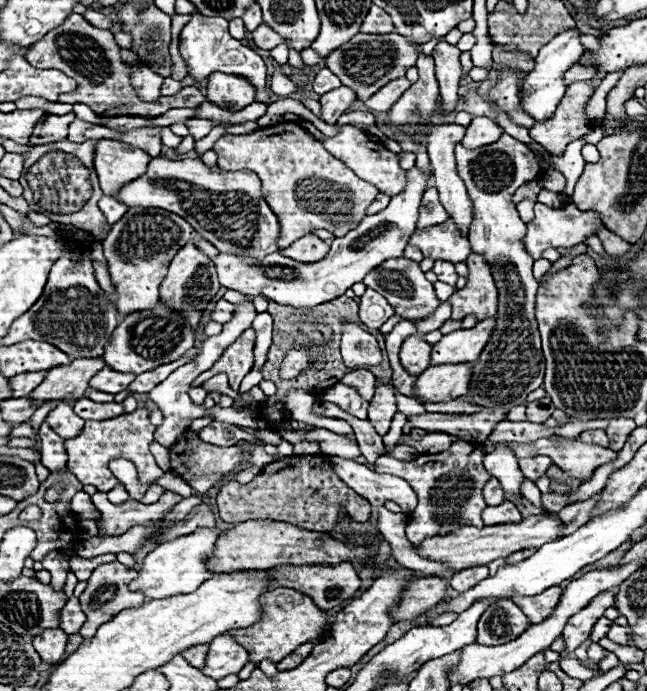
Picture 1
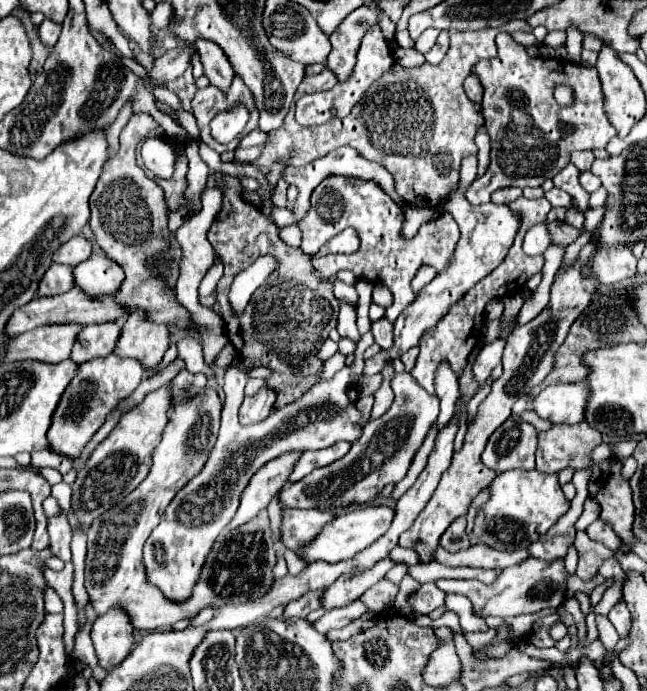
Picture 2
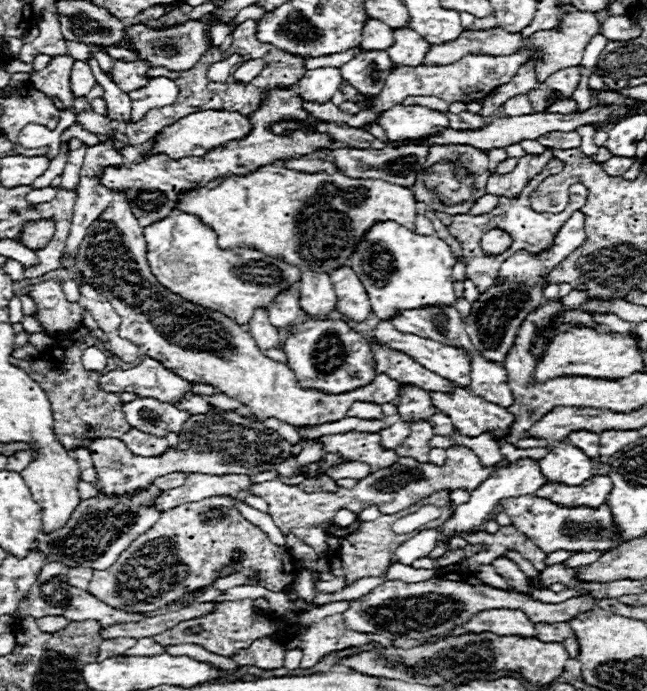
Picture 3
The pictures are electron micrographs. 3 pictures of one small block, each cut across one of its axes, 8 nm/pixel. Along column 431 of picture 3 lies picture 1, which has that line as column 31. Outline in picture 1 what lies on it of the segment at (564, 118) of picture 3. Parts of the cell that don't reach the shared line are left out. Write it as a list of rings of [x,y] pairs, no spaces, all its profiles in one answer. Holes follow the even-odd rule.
[[[48,114],[44,120],[40,120],[40,122],[36,124],[36,128],[34,128],[29,140],[30,144],[41,145],[66,140],[68,124],[70,124],[75,118],[75,114],[67,114],[63,116]]]

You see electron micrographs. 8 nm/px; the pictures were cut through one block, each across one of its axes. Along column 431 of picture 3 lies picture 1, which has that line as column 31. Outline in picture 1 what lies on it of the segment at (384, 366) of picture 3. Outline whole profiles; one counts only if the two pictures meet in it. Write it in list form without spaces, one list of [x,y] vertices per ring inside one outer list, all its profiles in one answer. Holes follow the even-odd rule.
[[[38,370],[38,372],[22,372],[10,378],[10,386],[14,390],[14,398],[22,398],[28,396],[34,386],[38,386],[42,382],[42,378],[46,376],[46,370]]]

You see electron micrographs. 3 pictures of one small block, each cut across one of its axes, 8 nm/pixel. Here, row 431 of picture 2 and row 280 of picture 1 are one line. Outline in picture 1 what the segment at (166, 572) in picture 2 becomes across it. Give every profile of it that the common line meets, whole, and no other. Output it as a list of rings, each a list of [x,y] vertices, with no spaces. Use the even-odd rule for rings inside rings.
[[[418,168],[408,170],[406,190],[394,196],[390,204],[386,206],[386,210],[366,216],[346,236],[334,238],[332,248],[324,260],[304,264],[304,262],[286,258],[280,252],[274,252],[274,254],[268,254],[262,264],[252,264],[248,258],[240,258],[232,254],[214,256],[212,262],[216,264],[220,284],[244,296],[264,294],[278,304],[286,304],[294,308],[314,308],[322,302],[330,302],[342,296],[352,284],[360,282],[370,270],[374,270],[374,266],[380,266],[382,262],[390,258],[400,258],[404,254],[404,248],[416,230],[418,206],[426,190],[426,180],[428,178]]]

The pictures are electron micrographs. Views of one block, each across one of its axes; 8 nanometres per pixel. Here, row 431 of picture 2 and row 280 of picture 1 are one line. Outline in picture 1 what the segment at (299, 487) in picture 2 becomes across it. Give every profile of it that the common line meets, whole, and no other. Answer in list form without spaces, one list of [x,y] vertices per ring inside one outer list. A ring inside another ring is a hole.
[[[392,258],[384,264],[380,264],[378,268],[374,268],[370,274],[366,274],[366,278],[362,280],[368,288],[378,290],[392,306],[398,306],[398,314],[416,322],[426,318],[426,314],[432,314],[440,302],[434,294],[434,286],[432,282],[424,280],[424,272],[420,270],[418,262],[412,262],[408,258]]]

